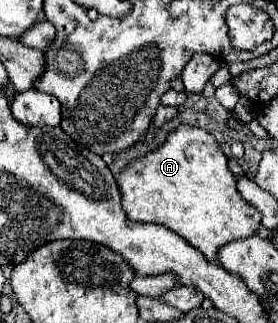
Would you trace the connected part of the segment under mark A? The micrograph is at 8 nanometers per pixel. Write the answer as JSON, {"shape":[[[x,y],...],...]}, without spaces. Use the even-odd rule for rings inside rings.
{"shape":[[[180,124],[166,136],[162,146],[152,152],[146,152],[144,156],[122,168],[118,176],[122,208],[126,216],[136,222],[154,222],[170,228],[194,248],[198,248],[208,260],[214,260],[220,246],[244,236],[252,236],[262,220],[262,214],[236,192],[236,178],[228,170],[226,162],[228,158],[212,134],[202,128]]]}

